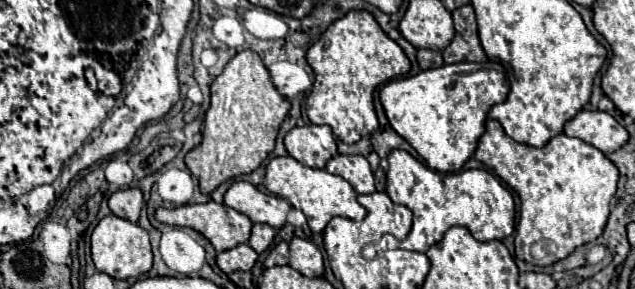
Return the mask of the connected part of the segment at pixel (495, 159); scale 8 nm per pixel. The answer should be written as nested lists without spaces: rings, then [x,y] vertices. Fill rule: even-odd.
[[[487,121],[485,133],[479,139],[479,145],[475,151],[475,159],[485,163],[489,169],[493,169],[493,173],[499,179],[503,179],[521,199],[519,225],[516,225],[514,233],[517,259],[523,259],[523,261],[533,263],[533,265],[551,265],[551,263],[557,263],[559,259],[565,259],[567,255],[571,255],[577,247],[595,241],[603,233],[607,217],[609,217],[611,199],[617,191],[619,171],[613,165],[613,161],[607,155],[603,155],[599,149],[583,143],[581,139],[573,139],[567,135],[557,135],[545,147],[537,149],[537,147],[523,145],[523,143],[517,143],[511,137],[507,137],[507,133],[503,131],[503,127],[497,121]],[[541,239],[553,241],[557,251],[553,255],[543,257],[543,259],[535,259],[531,255],[531,245],[541,241]]]

